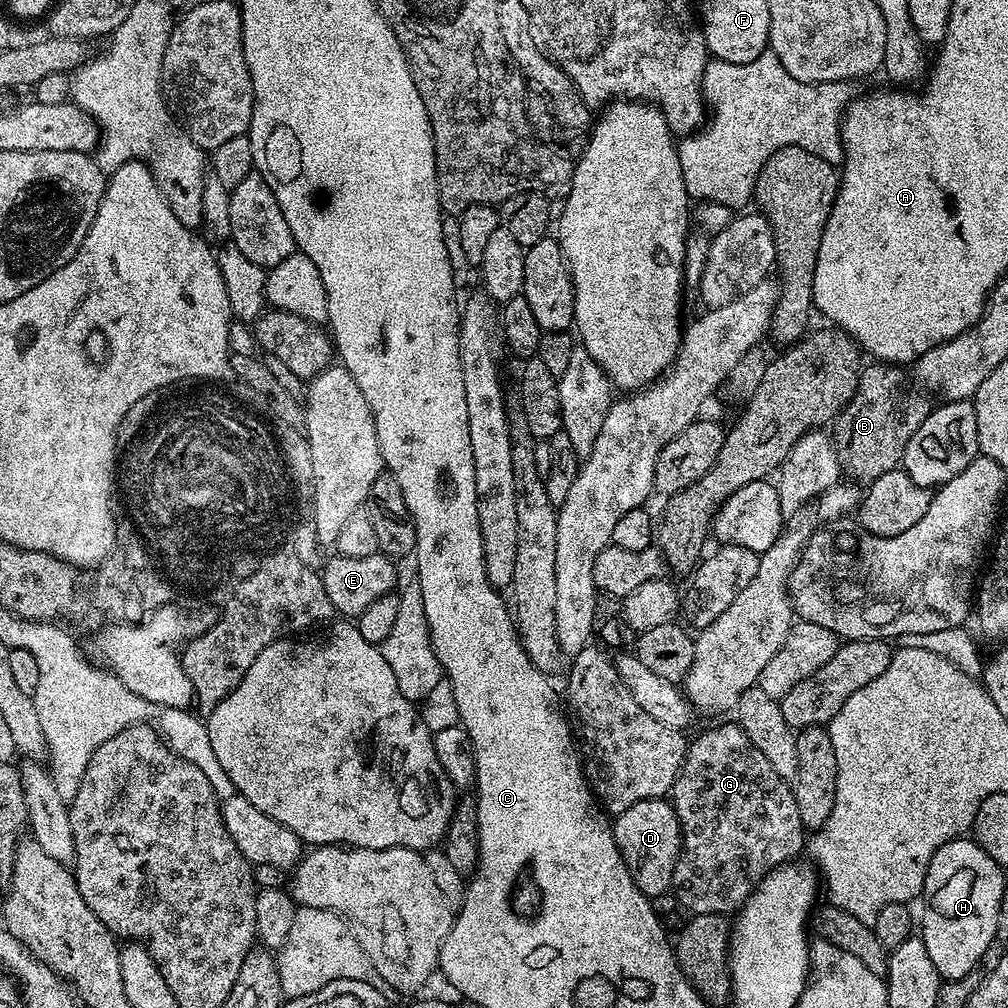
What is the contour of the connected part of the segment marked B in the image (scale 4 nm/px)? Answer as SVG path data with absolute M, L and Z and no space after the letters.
M887 362L868 363L861 367L854 398L850 398L834 421L843 475L860 486L872 484L882 474L901 467L910 438L919 433L934 407L923 391L913 387L903 367Z

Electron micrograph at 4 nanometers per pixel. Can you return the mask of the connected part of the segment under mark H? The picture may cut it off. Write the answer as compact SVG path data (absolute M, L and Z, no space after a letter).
M961 838L946 842L934 854L924 879L924 917L919 917L918 932L924 941L927 952L930 953L930 962L934 962L934 970L944 980L957 980L962 974L970 974L974 966L984 960L986 950L996 940L998 930L998 906L1002 902L1002 894L1006 891L1004 884L1005 873L1000 865L978 846L971 838Z

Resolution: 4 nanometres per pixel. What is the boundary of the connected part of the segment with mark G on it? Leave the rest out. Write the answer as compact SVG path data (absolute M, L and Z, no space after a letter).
M735 722L708 728L689 743L684 764L672 784L670 803L678 814L682 845L670 892L692 916L735 913L752 897L768 872L795 861L804 844L806 848L806 829L798 814L792 784L774 774L774 766L766 762L766 754L746 738Z

